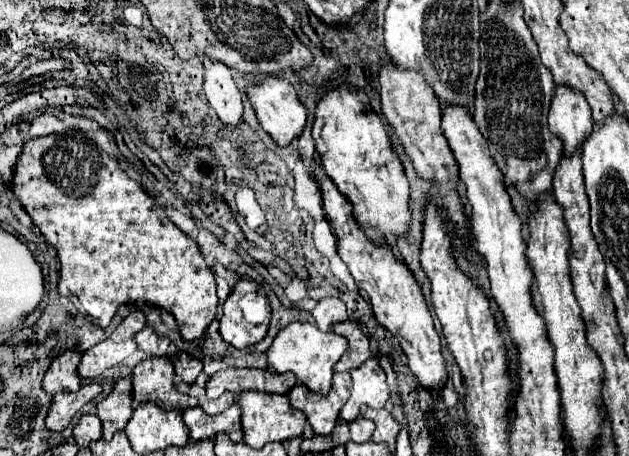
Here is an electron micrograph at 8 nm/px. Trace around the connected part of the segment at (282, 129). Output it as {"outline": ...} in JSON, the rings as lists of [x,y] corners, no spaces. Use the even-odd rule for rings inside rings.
{"outline":[[[266,77],[258,85],[248,85],[246,95],[248,95],[252,107],[256,109],[260,125],[264,127],[266,133],[270,133],[270,137],[278,145],[288,145],[294,137],[298,137],[302,133],[304,123],[306,123],[306,109],[300,103],[300,99],[296,95],[296,89],[292,87],[290,81],[280,79],[280,77]]]}

